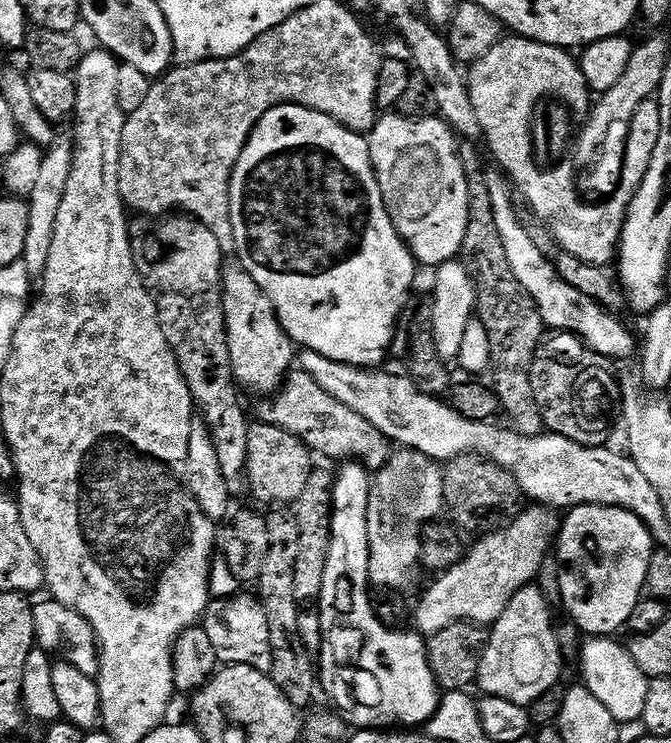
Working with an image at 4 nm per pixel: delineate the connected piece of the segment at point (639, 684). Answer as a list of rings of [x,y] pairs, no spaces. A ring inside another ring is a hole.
[[[597,636],[583,641],[578,653],[580,672],[584,675],[582,684],[583,687],[590,690],[590,694],[594,694],[594,698],[598,698],[598,702],[602,702],[602,706],[606,706],[606,710],[610,710],[610,714],[615,718],[617,724],[627,726],[627,724],[633,723],[635,725],[639,721],[643,707],[646,706],[646,690],[650,677],[642,674],[642,670],[638,670],[638,662],[634,662],[634,658],[628,653],[627,647],[623,643],[619,644],[618,641],[619,639],[607,636]]]

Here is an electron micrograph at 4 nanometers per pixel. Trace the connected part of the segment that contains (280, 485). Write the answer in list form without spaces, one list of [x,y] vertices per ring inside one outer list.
[[[256,422],[249,427],[246,446],[246,488],[268,506],[292,506],[301,496],[314,467],[314,456],[294,434],[273,424]]]

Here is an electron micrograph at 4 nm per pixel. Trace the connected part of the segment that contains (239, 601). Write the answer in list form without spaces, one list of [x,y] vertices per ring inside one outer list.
[[[237,594],[226,600],[213,599],[202,617],[202,626],[210,634],[214,654],[221,665],[250,666],[259,672],[271,673],[270,626],[266,626],[266,610],[255,595]]]

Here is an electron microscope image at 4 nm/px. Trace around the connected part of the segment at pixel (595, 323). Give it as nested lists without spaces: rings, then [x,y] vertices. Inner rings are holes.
[[[499,171],[484,172],[486,190],[490,190],[490,206],[494,210],[494,222],[498,224],[498,238],[502,238],[502,246],[506,249],[506,259],[510,262],[510,270],[514,270],[514,278],[522,282],[522,290],[534,298],[534,306],[538,306],[538,314],[542,314],[545,329],[553,333],[570,332],[580,337],[583,343],[594,349],[599,356],[607,356],[609,361],[624,360],[628,355],[635,353],[638,340],[632,337],[632,332],[608,309],[603,308],[598,301],[582,294],[582,290],[574,290],[568,282],[557,274],[555,265],[549,257],[538,250],[526,235],[526,230],[516,217],[517,205],[512,205],[514,192],[509,181]]]

